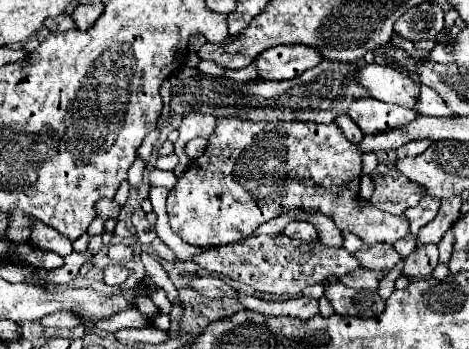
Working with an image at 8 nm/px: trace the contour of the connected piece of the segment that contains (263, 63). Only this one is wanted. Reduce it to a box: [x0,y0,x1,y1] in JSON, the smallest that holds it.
[254,47,322,81]

